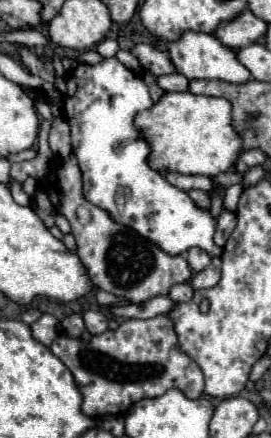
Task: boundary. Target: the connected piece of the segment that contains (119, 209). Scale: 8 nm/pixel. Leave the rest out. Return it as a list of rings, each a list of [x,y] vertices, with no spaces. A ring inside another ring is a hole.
[[[115,57],[97,65],[81,63],[69,73],[63,117],[71,125],[73,151],[83,173],[83,195],[93,205],[105,209],[113,221],[135,229],[169,255],[181,255],[191,247],[221,255],[221,247],[213,243],[215,219],[211,213],[195,207],[185,191],[173,187],[147,165],[149,145],[145,139],[139,139],[133,117],[151,105],[153,99],[143,79]],[[115,145],[121,145],[119,153]]]

